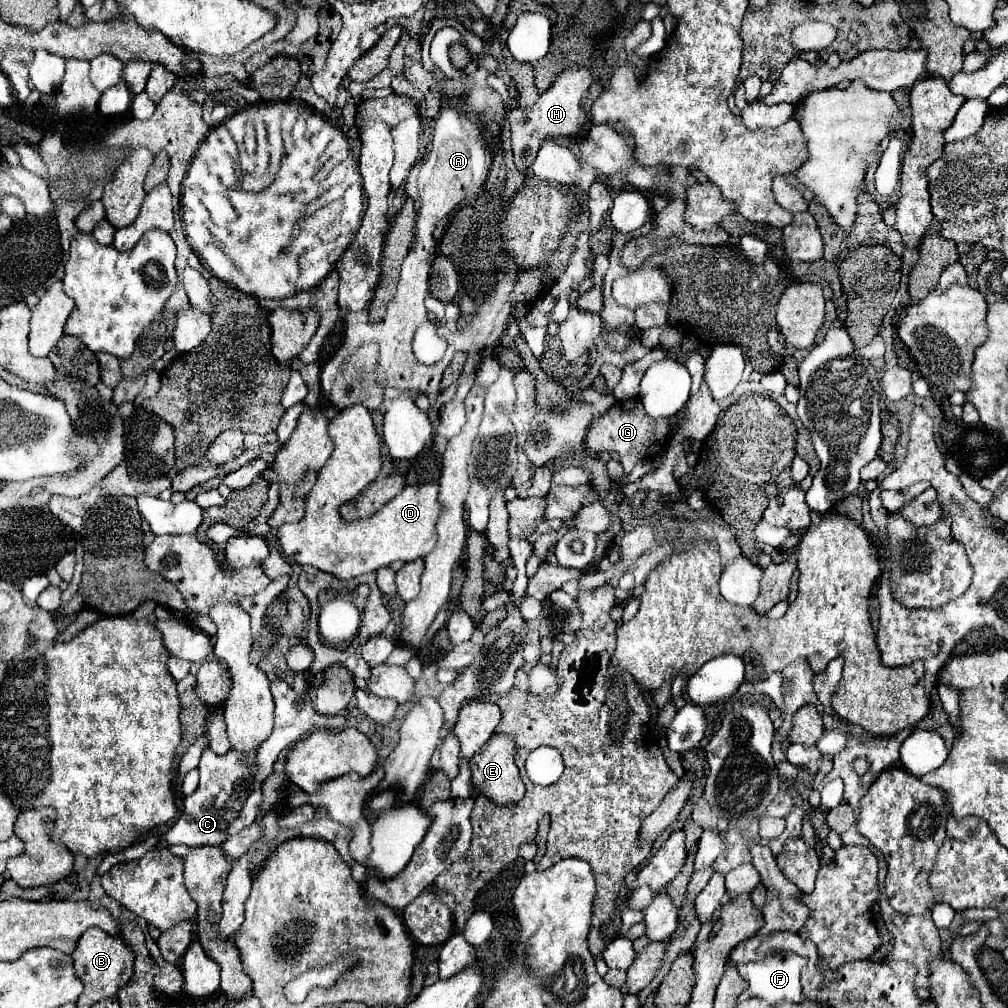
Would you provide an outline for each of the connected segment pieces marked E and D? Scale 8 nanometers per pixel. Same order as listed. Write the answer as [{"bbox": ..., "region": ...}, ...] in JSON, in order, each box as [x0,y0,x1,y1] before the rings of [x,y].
[{"bbox":[470,734,524,806],"region":[[[494,734],[482,748],[482,752],[478,752],[478,756],[470,760],[470,768],[472,768],[472,788],[476,786],[478,794],[486,796],[496,806],[508,806],[522,800],[524,782],[514,764],[514,740],[510,740],[510,736]]]},{"bbox":[276,404,442,580],"region":[[[360,404],[338,410],[328,424],[328,434],[334,442],[334,452],[318,472],[316,484],[306,498],[306,516],[296,524],[284,524],[276,532],[286,560],[290,564],[314,566],[340,580],[348,580],[396,560],[410,562],[424,558],[436,546],[436,522],[442,514],[438,486],[408,486],[374,516],[346,522],[338,514],[340,504],[354,500],[378,476],[382,466],[380,436],[374,430],[370,412]]]}]

